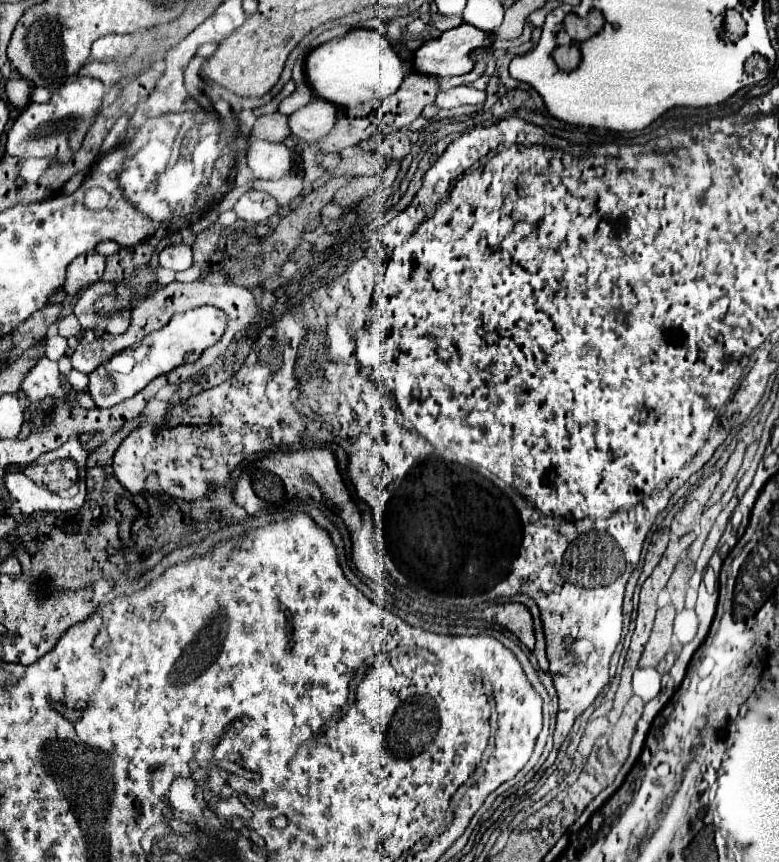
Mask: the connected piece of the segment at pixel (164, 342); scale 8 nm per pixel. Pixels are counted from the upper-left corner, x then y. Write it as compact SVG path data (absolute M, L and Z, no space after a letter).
M200 306L196 310L186 310L180 316L172 316L172 320L164 328L148 334L138 344L120 352L122 358L134 362L132 366L126 366L124 370L110 370L106 364L100 364L96 370L92 370L88 374L88 378L90 378L88 394L92 396L92 400L96 402L98 408L116 406L118 402L132 398L154 378L164 376L182 364L196 362L200 358L200 354L222 336L224 326L226 326L224 314L220 314L220 310L216 310L214 306Z

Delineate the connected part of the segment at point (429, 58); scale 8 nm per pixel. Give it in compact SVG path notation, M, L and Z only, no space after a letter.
M462 24L454 30L446 30L440 38L434 38L434 40L428 40L424 42L416 52L414 52L414 58L412 58L412 72L416 74L434 74L438 78L444 78L444 76L460 76L460 74L468 74L474 66L472 58L470 58L470 52L474 48L480 48L480 46L490 46L490 40L488 40L488 34L470 26L470 24Z

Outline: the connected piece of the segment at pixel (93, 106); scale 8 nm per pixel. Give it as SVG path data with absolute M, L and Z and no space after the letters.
M76 78L72 82L66 82L48 104L28 104L28 108L18 116L14 126L8 130L8 142L6 152L10 156L18 158L48 158L66 162L76 148L80 146L88 126L92 124L92 118L100 112L100 102L104 96L104 84L98 78Z

